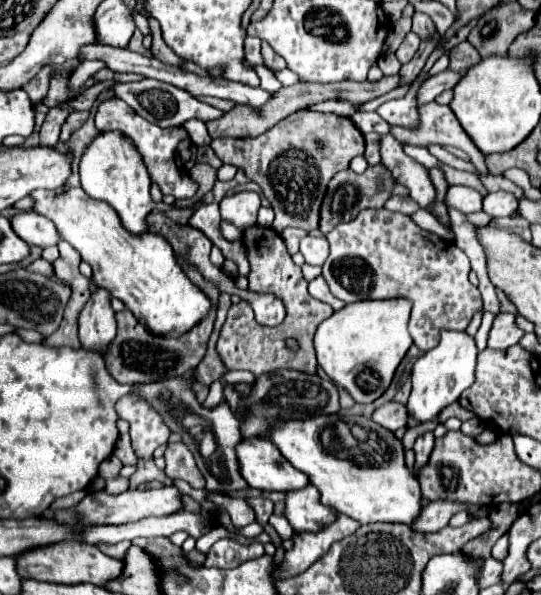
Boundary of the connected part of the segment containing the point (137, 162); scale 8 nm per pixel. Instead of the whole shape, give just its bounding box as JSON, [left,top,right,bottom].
[80,130,156,234]

